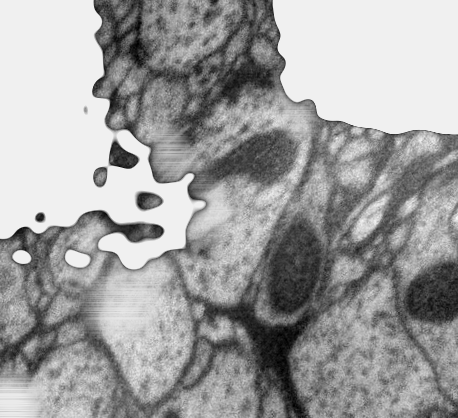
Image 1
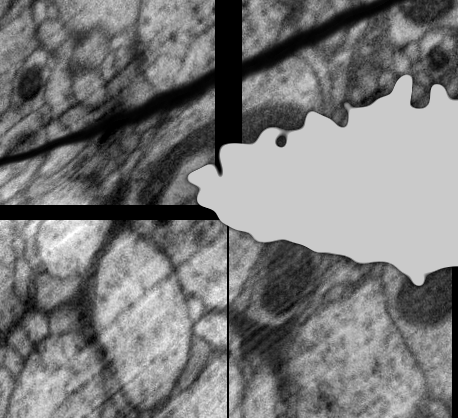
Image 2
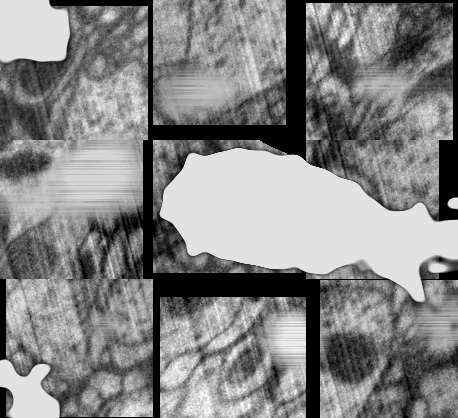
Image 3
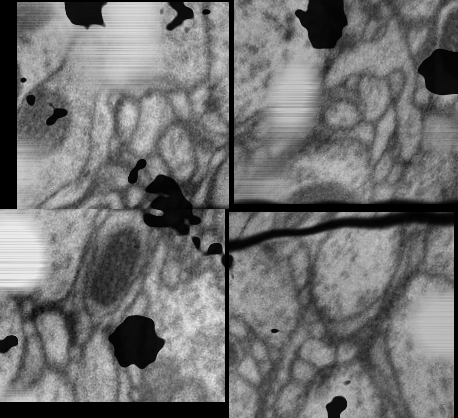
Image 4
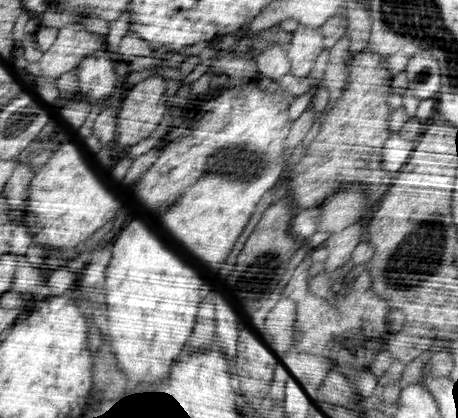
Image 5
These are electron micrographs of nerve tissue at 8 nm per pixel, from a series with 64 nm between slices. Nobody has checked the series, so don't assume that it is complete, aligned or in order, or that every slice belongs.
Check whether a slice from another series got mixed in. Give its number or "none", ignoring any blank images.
none

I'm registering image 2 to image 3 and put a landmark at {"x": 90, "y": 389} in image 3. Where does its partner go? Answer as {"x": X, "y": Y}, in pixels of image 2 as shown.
{"x": 12, "y": 332}

